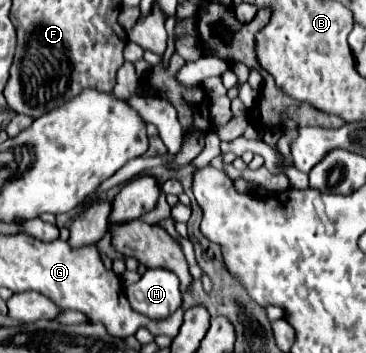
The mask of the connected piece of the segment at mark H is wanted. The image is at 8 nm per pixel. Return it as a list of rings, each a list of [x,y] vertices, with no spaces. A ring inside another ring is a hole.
[[[148,269],[138,283],[126,287],[126,299],[130,307],[150,319],[164,319],[172,315],[182,305],[182,293],[178,287],[178,277],[170,269]]]

